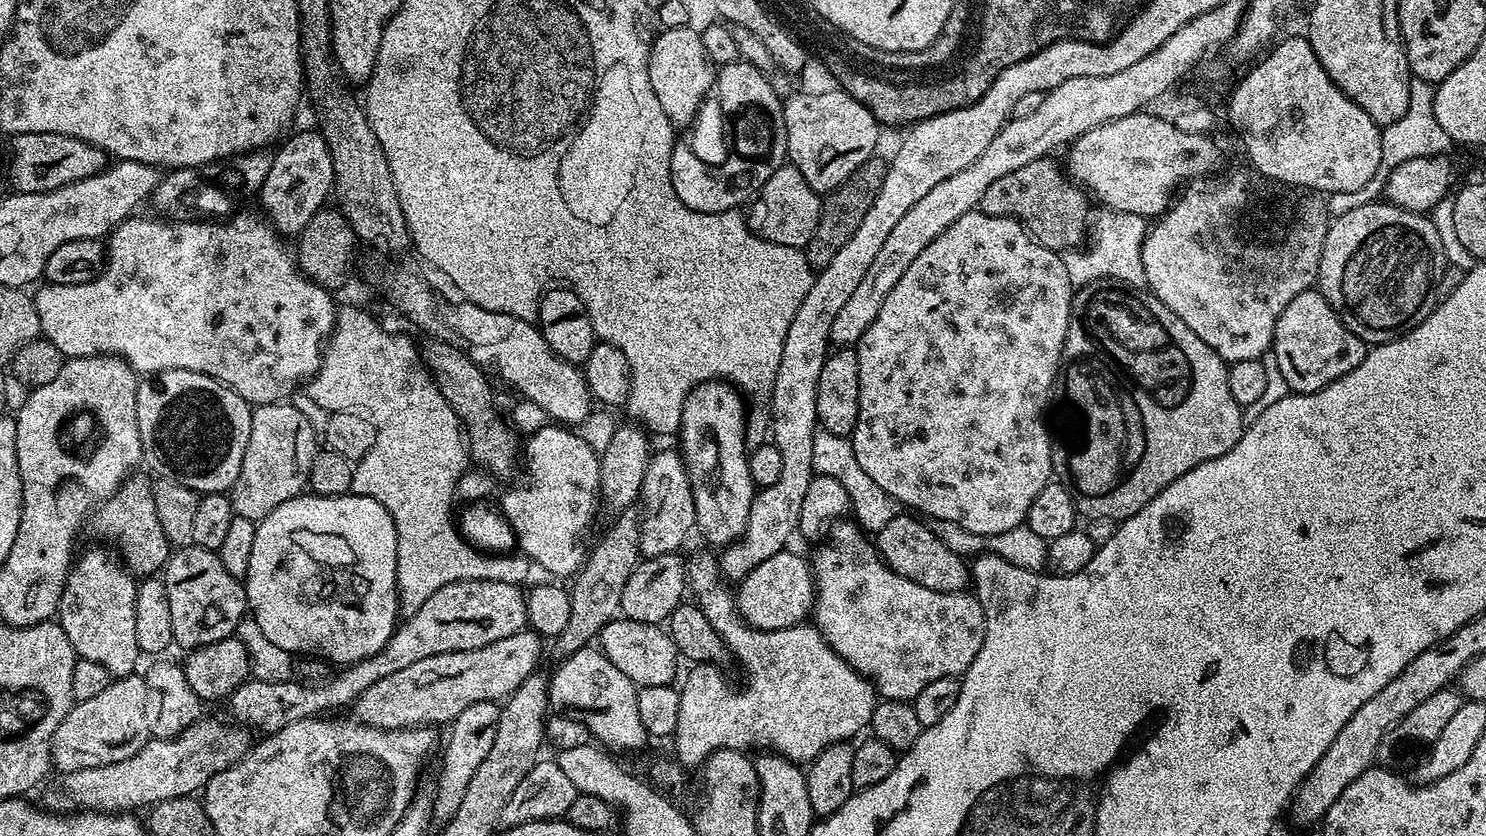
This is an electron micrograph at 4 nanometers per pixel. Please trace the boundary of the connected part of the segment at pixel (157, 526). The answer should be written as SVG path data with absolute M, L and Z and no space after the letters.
M129 475L110 499L99 505L96 532L118 553L123 567L137 578L148 578L159 573L168 562L170 545L154 510L153 481L144 476Z

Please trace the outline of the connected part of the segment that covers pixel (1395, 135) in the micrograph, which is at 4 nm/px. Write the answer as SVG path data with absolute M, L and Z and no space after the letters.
M1413 79L1410 86L1410 106L1406 106L1406 114L1402 114L1402 118L1398 118L1398 122L1383 125L1380 133L1380 141L1382 142L1380 171L1374 174L1374 178L1370 182L1366 182L1366 186L1362 190L1331 193L1327 197L1326 203L1328 211L1333 217L1347 214L1350 210L1358 210L1358 206L1375 201L1383 193L1385 174L1392 172L1398 166L1402 166L1402 162L1410 162L1410 158L1414 158L1417 154L1439 153L1443 149L1440 147L1449 143L1446 130L1442 130L1442 126L1438 124L1438 118L1434 116L1432 109L1433 91L1433 85L1424 80Z

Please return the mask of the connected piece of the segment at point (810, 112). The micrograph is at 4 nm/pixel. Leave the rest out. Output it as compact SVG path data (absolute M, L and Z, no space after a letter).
M835 90L835 92L796 92L792 97L783 101L784 121L786 122L786 146L788 147L787 159L799 170L802 178L815 192L827 194L832 192L858 166L862 166L866 161L873 159L881 132L881 125L876 120L874 114L868 106L858 102L847 92Z

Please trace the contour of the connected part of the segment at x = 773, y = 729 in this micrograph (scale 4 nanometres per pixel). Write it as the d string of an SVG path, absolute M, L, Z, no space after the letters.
M696 552L686 560L686 580L692 588L696 591L694 603L696 607L702 610L702 614L706 614L706 622L710 622L710 626L714 626L714 630L718 630L718 634L724 639L724 647L728 649L729 653L734 657L738 663L744 667L744 688L731 688L728 685L726 677L720 673L721 669L715 664L702 664L699 662L693 663L692 668L684 676L684 685L679 685L678 691L680 697L678 698L678 726L676 727L674 735L671 737L670 743L676 747L674 753L675 759L679 761L685 769L691 770L692 767L703 765L704 761L708 759L710 754L714 754L723 748L738 748L741 750L753 750L752 748L760 748L756 750L771 750L777 756L784 756L787 760L792 760L794 763L804 766L809 762L815 760L818 754L822 754L822 750L831 744L842 744L851 741L852 735L855 732L860 732L869 727L872 723L872 711L876 709L878 703L878 693L872 687L871 680L863 676L862 673L856 672L852 669L837 652L830 647L822 638L819 631L814 626L809 626L807 623L795 624L793 628L783 628L782 630L758 630L751 628L745 620L740 617L740 613L736 611L736 602L731 591L727 592L723 588L725 585L721 583L722 577L719 570L718 560L715 555L711 556L708 552Z

